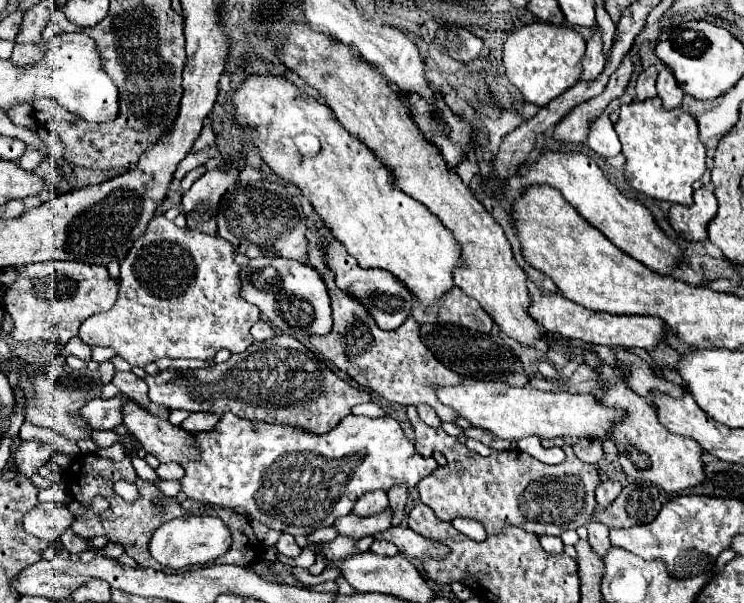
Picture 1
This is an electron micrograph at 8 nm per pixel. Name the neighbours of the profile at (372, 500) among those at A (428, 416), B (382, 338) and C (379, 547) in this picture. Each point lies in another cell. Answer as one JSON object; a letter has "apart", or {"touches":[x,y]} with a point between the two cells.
{"A":"apart","B":"apart","C":"apart"}

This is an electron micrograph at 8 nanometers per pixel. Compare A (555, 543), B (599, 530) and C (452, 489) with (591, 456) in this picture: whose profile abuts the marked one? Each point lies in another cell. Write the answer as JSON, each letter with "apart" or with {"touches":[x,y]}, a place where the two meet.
{"A":"apart","B":"apart","C":{"touches":[578,457]}}

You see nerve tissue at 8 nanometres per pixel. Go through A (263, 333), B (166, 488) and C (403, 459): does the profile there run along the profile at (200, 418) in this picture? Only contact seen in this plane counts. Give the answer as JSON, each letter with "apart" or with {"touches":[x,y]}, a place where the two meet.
{"A":"apart","B":"apart","C":{"touches":[208,429]}}

